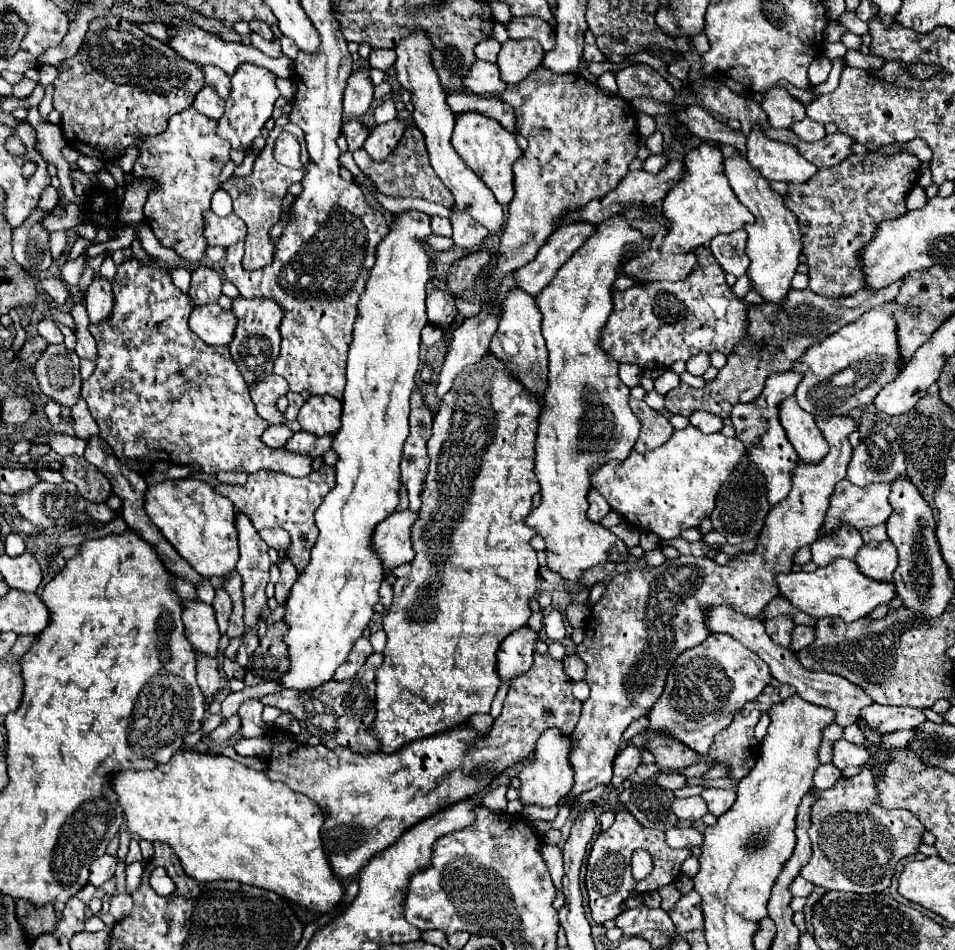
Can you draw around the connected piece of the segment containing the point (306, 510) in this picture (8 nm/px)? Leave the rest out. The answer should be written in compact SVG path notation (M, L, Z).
M322 465L318 471L312 471L312 475L306 477L290 477L278 471L256 471L248 477L244 485L216 485L216 493L228 497L236 511L248 515L252 519L252 525L256 529L266 527L282 527L290 535L290 545L286 549L286 555L296 561L304 561L310 555L312 543L316 541L316 523L314 523L314 511L320 507L322 499L332 491L334 487L334 467Z

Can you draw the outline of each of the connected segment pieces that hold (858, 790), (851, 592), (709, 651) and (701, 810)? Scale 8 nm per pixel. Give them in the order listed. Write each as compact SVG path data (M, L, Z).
M862 769L858 775L850 779L838 779L834 787L820 791L812 787L810 791L816 801L812 805L812 827L808 829L810 841L812 841L812 859L802 867L800 875L812 881L818 887L824 887L826 891L852 891L852 893L882 893L890 887L890 879L896 871L896 865L900 859L908 855L918 853L920 835L924 833L924 827L912 815L904 809L884 809L876 807L876 801L872 795L876 795L874 789L874 777L868 769Z
M838 559L836 563L816 569L812 573L780 573L776 575L778 591L788 599L796 609L804 611L810 617L840 617L844 623L852 623L860 617L866 617L872 609L882 603L890 603L896 595L894 583L872 583L866 575L860 575L860 569L852 559Z
M708 635L698 647L684 651L672 665L672 671L668 671L664 695L648 713L648 731L650 735L654 731L676 735L696 753L706 755L716 731L728 727L732 715L740 711L744 703L754 701L770 681L768 665L762 663L756 653L736 643L730 635Z
M700 795L686 797L686 799L674 799L672 811L678 819L688 819L688 821L698 821L708 813L706 803Z

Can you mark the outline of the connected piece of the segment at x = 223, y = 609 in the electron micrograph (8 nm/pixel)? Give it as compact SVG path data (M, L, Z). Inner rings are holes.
M222 587L216 589L216 597L212 601L212 607L216 611L216 621L218 629L220 629L220 635L224 635L226 629L228 629L228 617L230 617L230 611L232 611L232 601L230 601L230 595Z

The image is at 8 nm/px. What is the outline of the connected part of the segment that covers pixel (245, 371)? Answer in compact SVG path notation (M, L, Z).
M236 297L232 303L232 311L238 317L238 325L236 325L236 333L230 347L230 353L236 361L236 365L240 367L240 373L244 375L246 383L252 385L256 379L262 379L264 375L272 373L272 361L276 359L278 351L280 351L280 321L282 321L282 307L268 297L254 297L254 299L246 299L246 297Z

